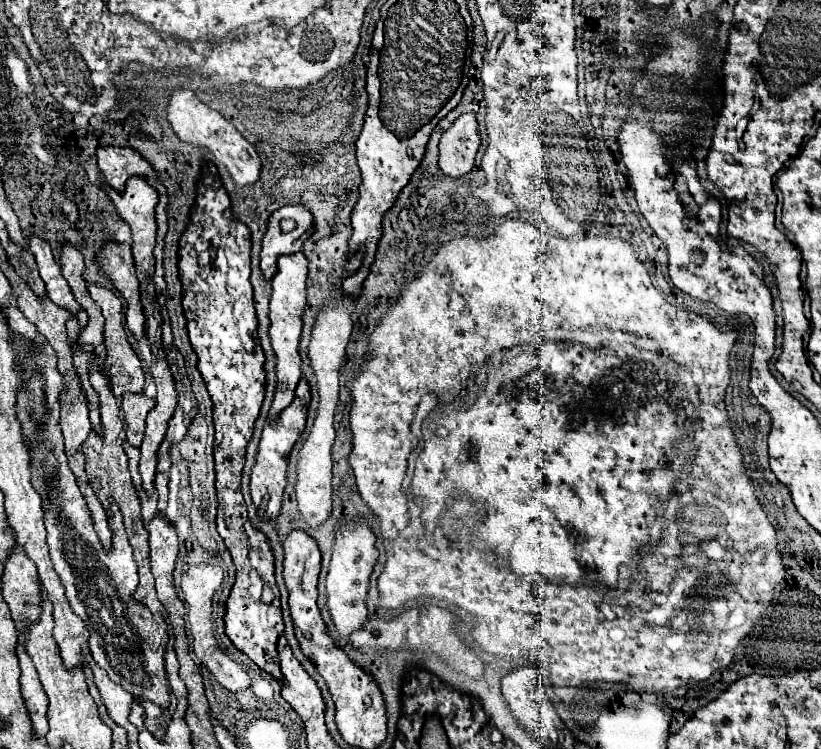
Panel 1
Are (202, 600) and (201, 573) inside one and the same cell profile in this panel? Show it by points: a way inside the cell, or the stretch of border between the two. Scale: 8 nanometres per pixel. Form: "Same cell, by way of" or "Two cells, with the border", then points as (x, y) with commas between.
Same cell, by way of (199, 587)

